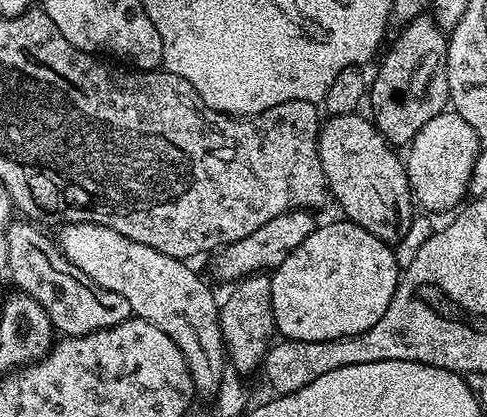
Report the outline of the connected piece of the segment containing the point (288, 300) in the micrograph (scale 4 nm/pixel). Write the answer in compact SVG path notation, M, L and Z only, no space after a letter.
M340 220L318 225L317 229L295 248L271 274L271 308L273 325L282 339L291 342L330 342L336 338L353 338L367 332L387 312L391 296L399 281L399 267L394 247L371 236L367 228Z

